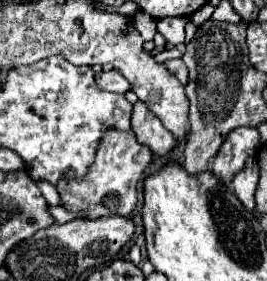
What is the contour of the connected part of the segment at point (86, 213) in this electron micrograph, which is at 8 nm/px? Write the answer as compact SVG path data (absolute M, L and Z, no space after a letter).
M106 129L96 149L94 163L82 177L62 177L56 183L62 207L84 219L98 217L128 217L136 205L136 183L142 179L142 171L152 161L152 151L136 141L134 131Z

